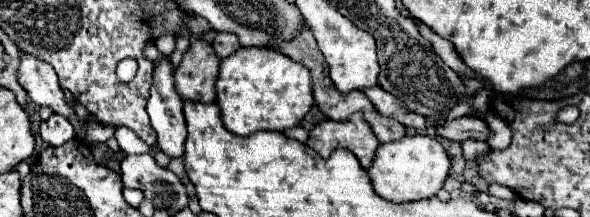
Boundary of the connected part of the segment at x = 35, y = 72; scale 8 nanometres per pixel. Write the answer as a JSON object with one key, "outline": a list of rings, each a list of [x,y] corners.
{"outline":[[[21,54],[19,82],[23,84],[23,88],[27,90],[29,98],[35,104],[49,106],[55,114],[65,116],[73,124],[75,134],[85,136],[85,126],[83,126],[83,122],[79,122],[75,110],[65,100],[65,94],[59,86],[57,74],[49,64],[45,64],[43,60],[39,60],[31,54]]]}

